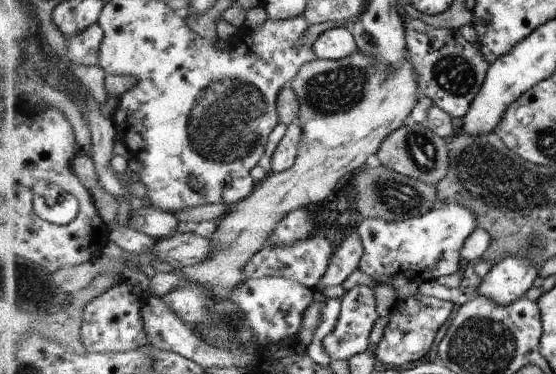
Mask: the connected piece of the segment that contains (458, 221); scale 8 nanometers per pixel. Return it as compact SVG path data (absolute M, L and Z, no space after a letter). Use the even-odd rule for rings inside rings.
M438 199L428 214L403 221L364 218L357 227L364 247L358 268L367 278L405 277L418 284L451 275L459 271L459 253L465 240L479 227L476 217L462 204Z

